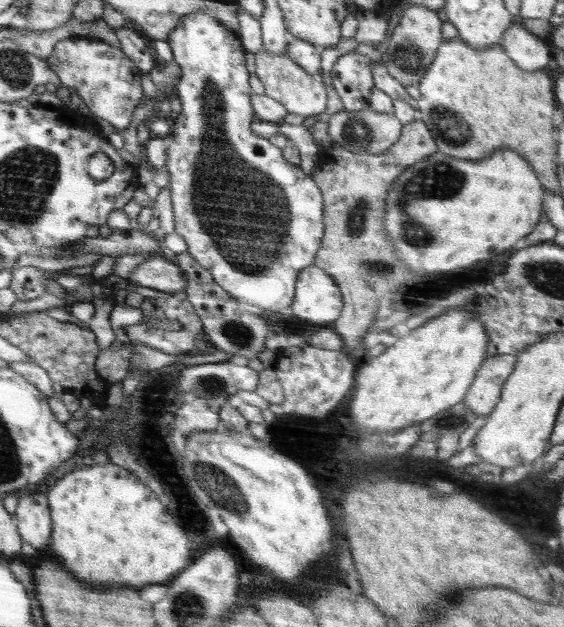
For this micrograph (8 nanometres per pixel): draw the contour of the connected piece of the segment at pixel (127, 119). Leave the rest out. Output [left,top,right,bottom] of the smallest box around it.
[46,37,143,131]

